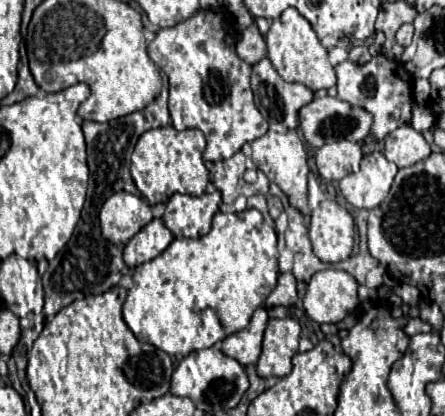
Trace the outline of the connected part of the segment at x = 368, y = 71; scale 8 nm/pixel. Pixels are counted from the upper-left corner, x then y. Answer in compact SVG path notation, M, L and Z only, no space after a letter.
M380 53L364 65L358 65L352 61L342 61L334 69L336 69L336 77L338 77L338 85L336 85L338 97L342 101L348 101L350 105L362 107L374 115L372 135L376 139L384 139L396 127L410 123L410 119L412 119L412 113L410 113L412 77L408 75L408 71L404 69L402 63L390 61Z

